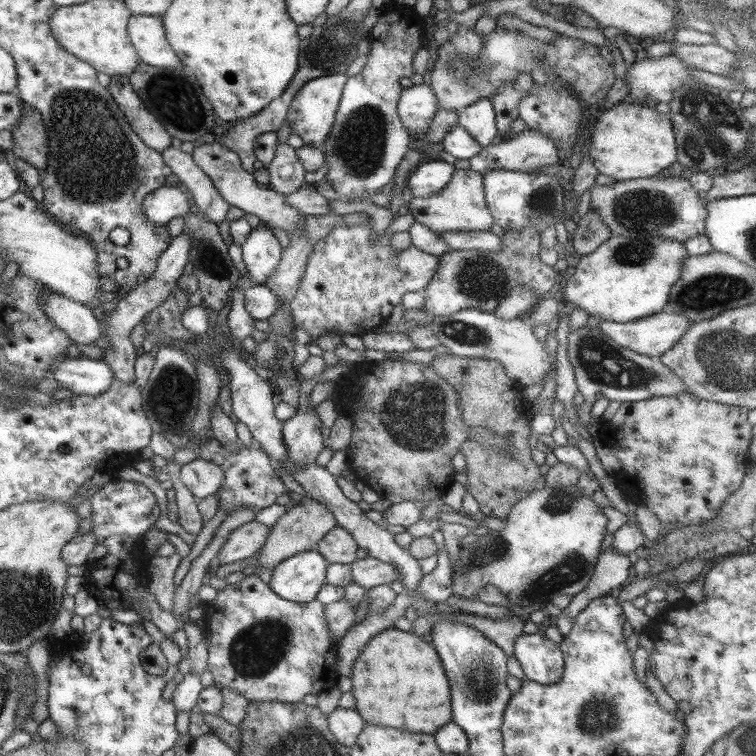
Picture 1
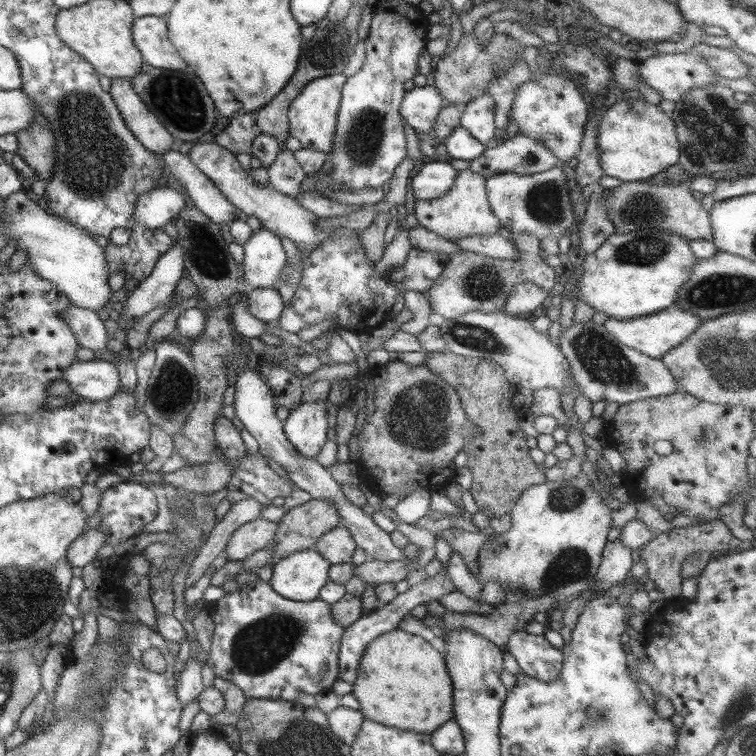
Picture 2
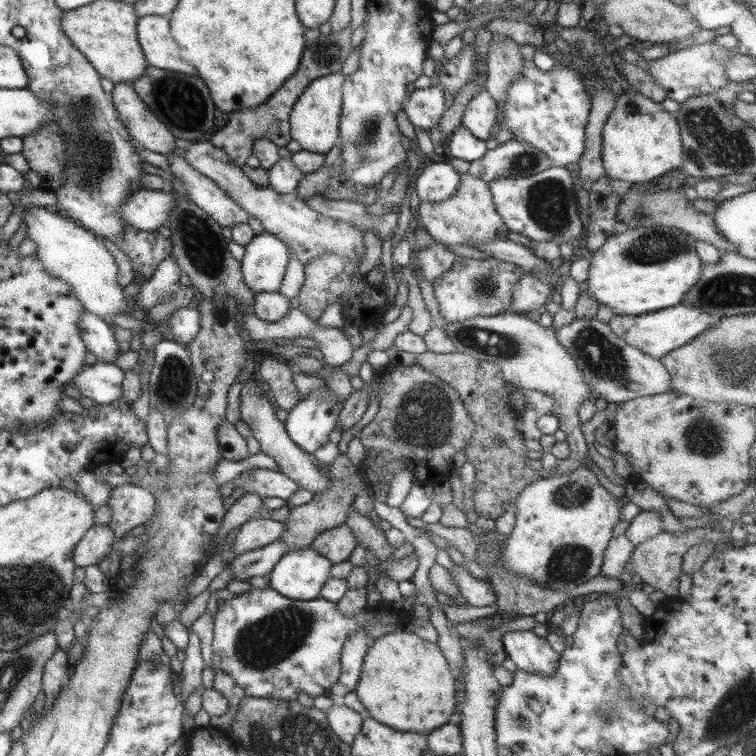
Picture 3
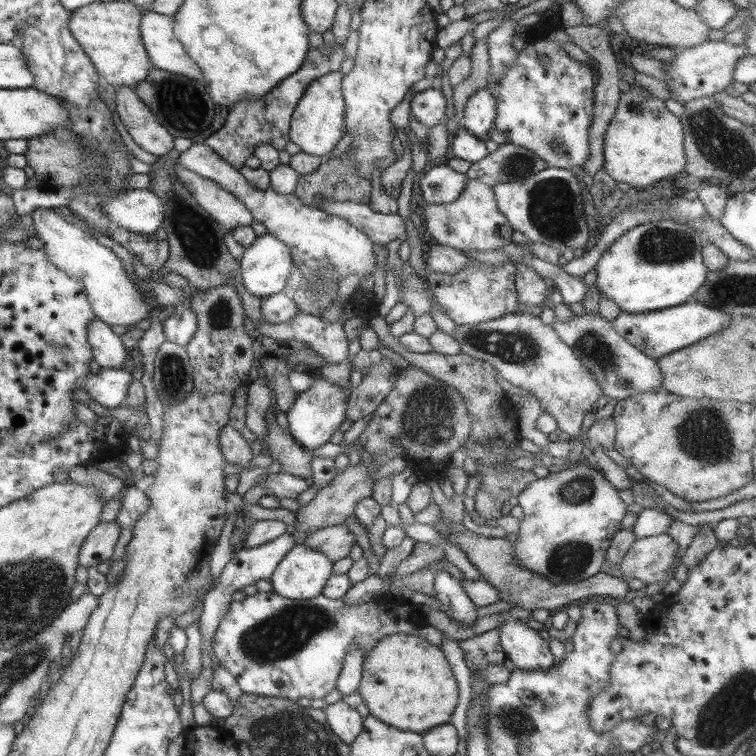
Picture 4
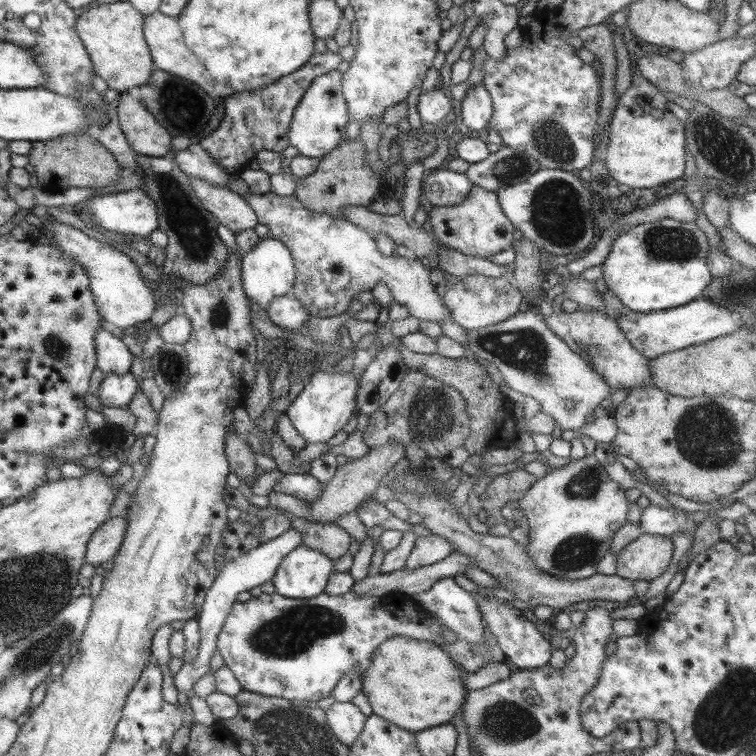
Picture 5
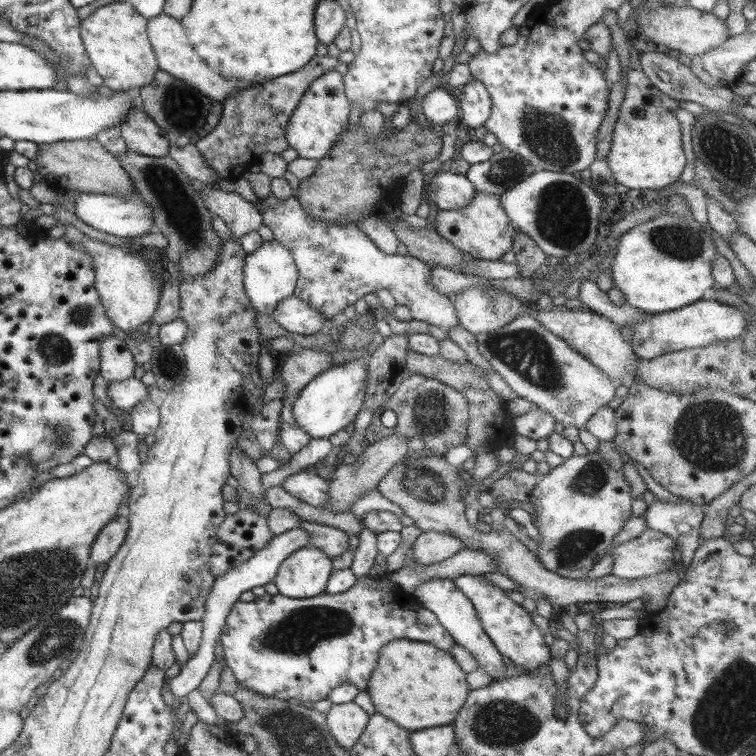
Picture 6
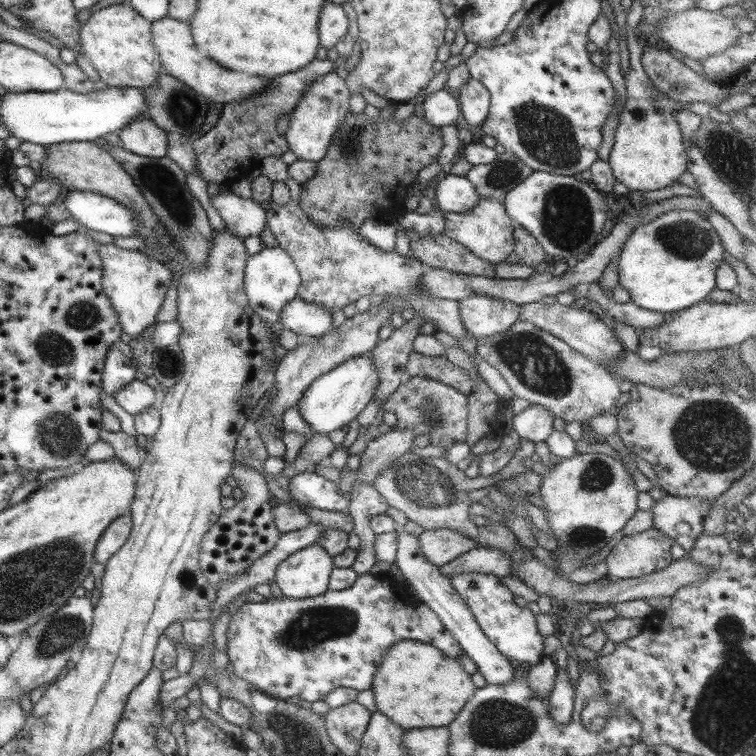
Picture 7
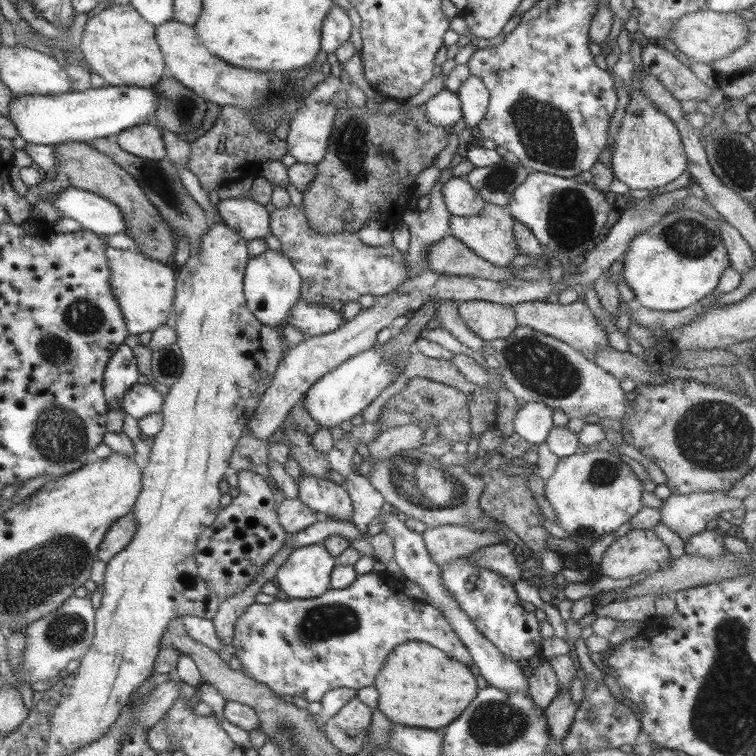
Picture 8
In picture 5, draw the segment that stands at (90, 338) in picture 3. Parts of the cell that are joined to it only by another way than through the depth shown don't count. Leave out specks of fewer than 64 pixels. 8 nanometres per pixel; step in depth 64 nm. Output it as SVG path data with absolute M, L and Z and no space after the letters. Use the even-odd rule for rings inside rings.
M99 327L93 335L96 366L103 374L123 374L129 372L131 353L121 341L111 333L111 327Z

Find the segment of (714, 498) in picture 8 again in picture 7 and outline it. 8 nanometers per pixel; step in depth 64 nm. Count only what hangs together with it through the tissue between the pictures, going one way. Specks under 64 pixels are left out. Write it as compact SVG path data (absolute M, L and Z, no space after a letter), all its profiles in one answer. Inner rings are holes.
M665 495L650 508L653 528L670 537L688 552L702 532L702 520L714 510L714 501Z

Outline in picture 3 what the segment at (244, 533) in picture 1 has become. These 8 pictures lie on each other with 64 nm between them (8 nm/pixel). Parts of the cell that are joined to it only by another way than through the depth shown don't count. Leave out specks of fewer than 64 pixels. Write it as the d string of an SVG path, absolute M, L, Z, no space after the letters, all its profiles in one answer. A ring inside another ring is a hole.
M253 517L240 525L233 540L231 552L239 556L278 540L282 523L276 520Z

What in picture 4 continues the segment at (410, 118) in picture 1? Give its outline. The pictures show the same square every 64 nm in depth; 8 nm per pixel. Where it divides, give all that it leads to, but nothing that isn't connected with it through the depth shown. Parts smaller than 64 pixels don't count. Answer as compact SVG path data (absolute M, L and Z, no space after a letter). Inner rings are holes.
M427 88L417 92L409 104L409 114L423 126L435 126L445 120L446 100L440 90Z

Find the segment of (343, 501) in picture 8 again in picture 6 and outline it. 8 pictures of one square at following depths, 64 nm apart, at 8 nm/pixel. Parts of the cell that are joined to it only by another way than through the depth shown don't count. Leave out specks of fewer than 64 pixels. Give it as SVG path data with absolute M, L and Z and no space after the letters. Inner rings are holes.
M299 472L287 476L281 488L299 502L305 502L308 507L323 509L329 500L329 484L327 480L319 478L316 474Z

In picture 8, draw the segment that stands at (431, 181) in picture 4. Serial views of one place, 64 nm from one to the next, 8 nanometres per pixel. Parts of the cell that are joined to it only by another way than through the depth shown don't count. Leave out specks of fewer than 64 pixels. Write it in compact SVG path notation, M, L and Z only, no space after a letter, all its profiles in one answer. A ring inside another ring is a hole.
M449 177L441 187L441 200L449 214L456 217L477 216L485 204L477 191L462 177Z

